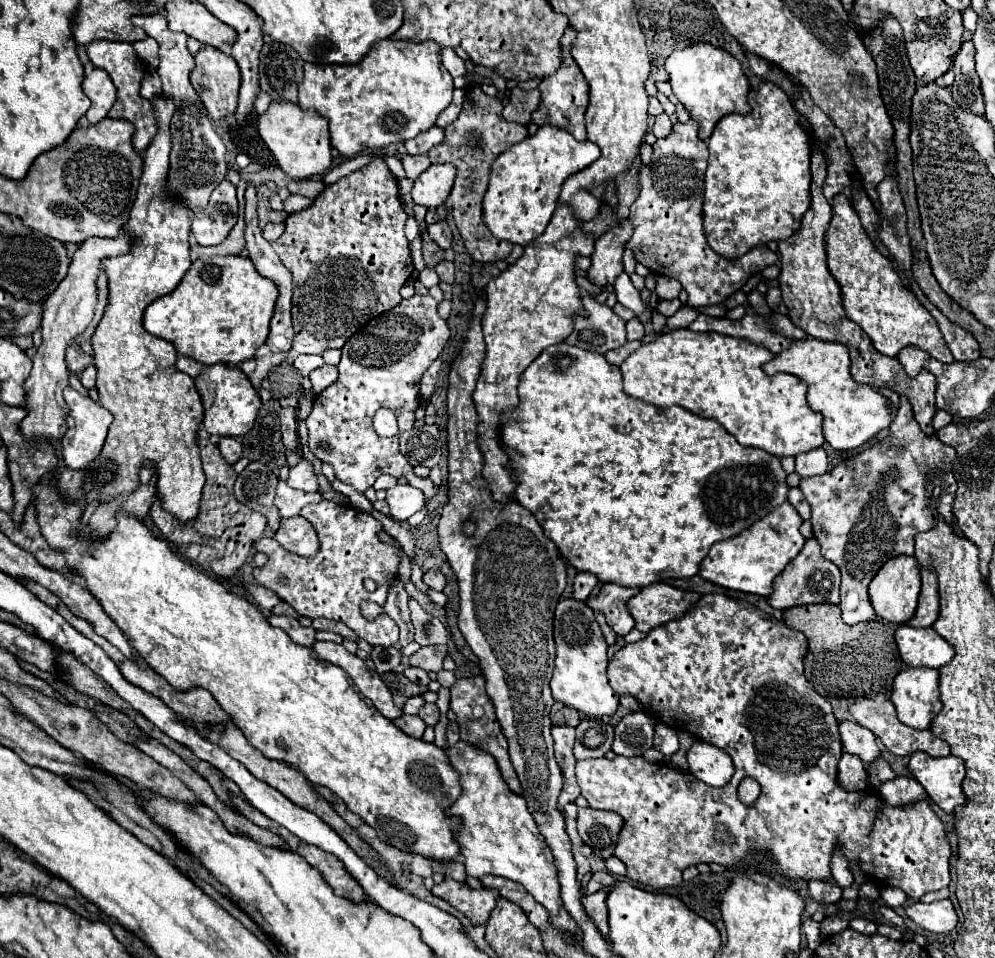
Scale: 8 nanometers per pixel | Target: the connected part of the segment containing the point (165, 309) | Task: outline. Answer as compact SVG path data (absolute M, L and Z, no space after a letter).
M199 257L173 293L159 297L145 309L143 327L171 341L177 353L203 365L241 365L265 345L277 297L277 285L259 277L249 257Z

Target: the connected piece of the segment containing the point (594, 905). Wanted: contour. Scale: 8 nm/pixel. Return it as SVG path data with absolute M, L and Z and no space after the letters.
M601 889L593 895L585 895L583 897L583 907L587 911L587 915L593 919L595 927L599 929L599 933L603 935L603 939L607 939L609 935L609 923L607 923L607 905L605 905L605 897L607 897L609 889Z

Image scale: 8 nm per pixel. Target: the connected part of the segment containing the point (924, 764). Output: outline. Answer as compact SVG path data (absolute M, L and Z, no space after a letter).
M915 751L909 761L913 777L925 787L933 803L937 803L945 813L953 813L957 805L965 803L963 779L965 765L959 757L947 755L941 759L931 759L923 751Z

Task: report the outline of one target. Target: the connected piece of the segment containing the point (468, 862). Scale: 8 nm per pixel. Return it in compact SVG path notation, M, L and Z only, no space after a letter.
M459 741L455 747L449 747L447 753L451 757L451 765L461 773L463 793L455 805L447 809L447 813L459 815L463 819L463 829L457 833L457 841L461 845L467 875L475 879L499 875L523 885L525 891L547 909L551 925L581 939L583 931L575 919L569 917L561 901L553 853L539 833L539 827L527 809L527 801L521 795L511 793L497 769L495 759L489 753L483 753L481 749L475 749L463 741Z

